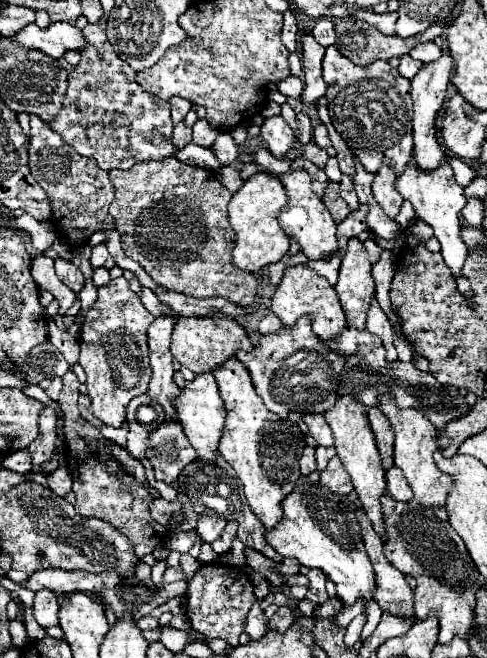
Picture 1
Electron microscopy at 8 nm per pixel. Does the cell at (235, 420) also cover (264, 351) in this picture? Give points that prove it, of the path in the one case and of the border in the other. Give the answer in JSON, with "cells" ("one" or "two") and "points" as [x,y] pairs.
{"cells":"two","points":[[234,357],[249,371],[253,386],[256,393],[261,397],[263,404],[282,419],[287,418]]}

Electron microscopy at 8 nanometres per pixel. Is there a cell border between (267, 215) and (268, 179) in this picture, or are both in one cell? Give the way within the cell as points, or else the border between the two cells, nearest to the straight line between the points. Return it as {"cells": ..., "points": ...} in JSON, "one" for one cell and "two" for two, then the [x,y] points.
{"cells":"one","points":[[263,197]]}

